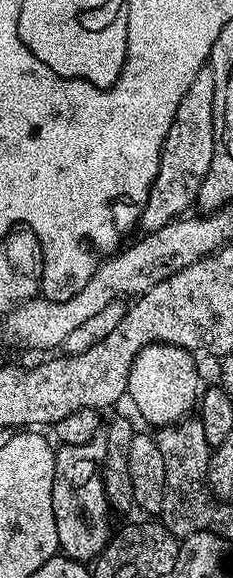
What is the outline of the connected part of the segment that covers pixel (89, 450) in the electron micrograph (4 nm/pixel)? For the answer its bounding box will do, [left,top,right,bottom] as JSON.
[52,437,112,561]

